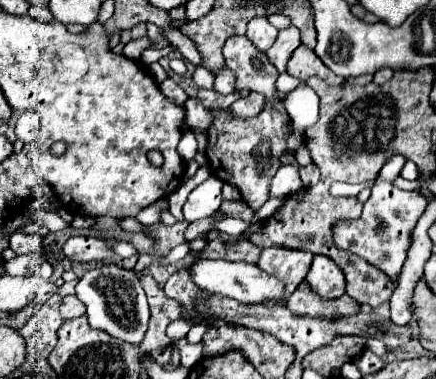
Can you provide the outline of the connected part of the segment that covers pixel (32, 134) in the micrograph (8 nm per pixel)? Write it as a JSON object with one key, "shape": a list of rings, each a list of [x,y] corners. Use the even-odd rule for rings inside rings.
{"shape":[[[24,112],[24,114],[18,118],[16,136],[18,136],[24,144],[36,140],[38,130],[40,130],[40,118],[38,118],[36,112]]]}

